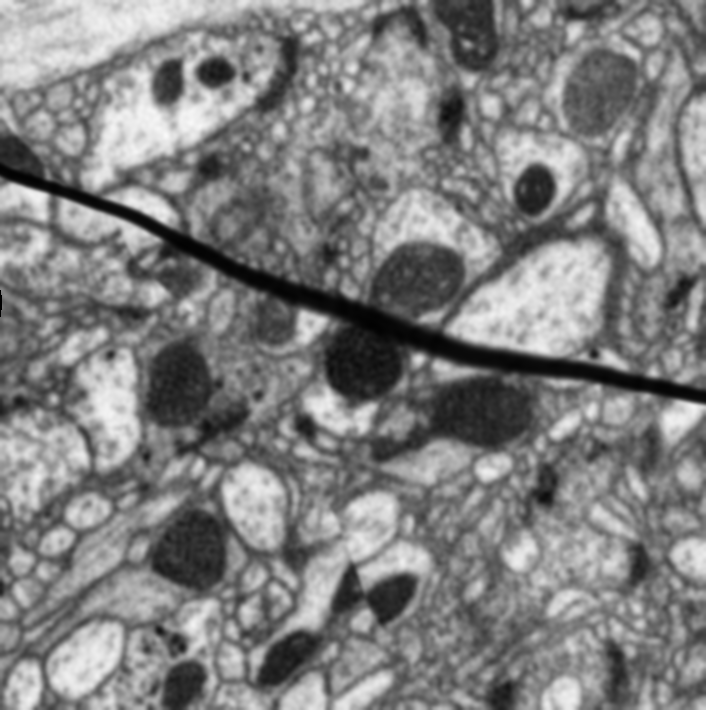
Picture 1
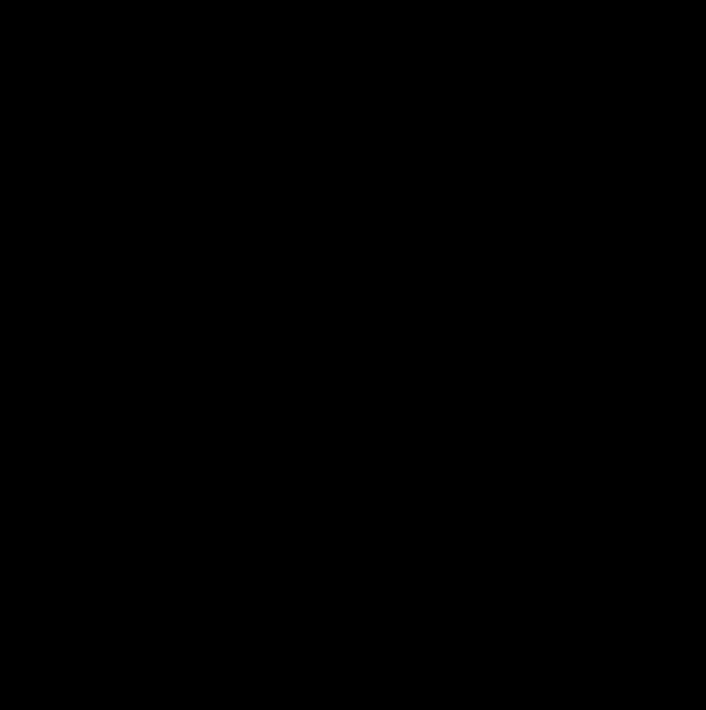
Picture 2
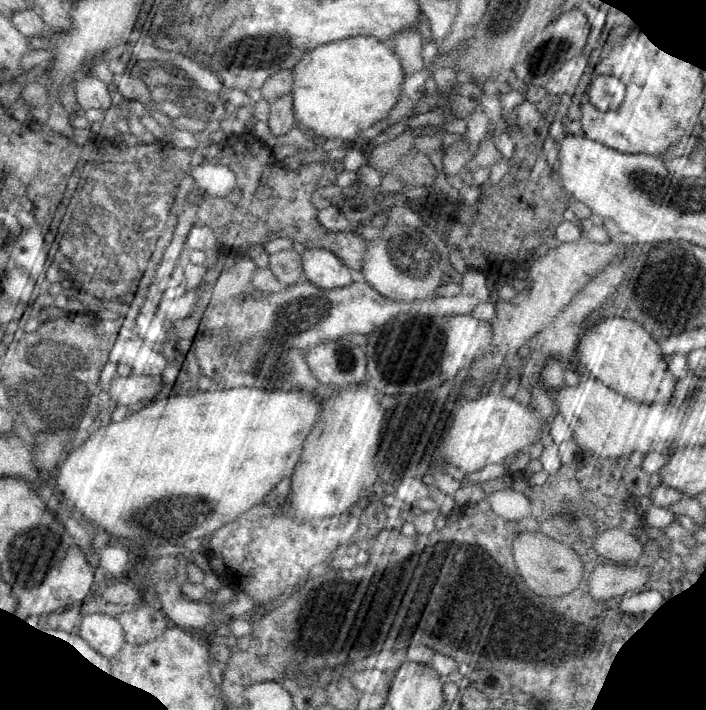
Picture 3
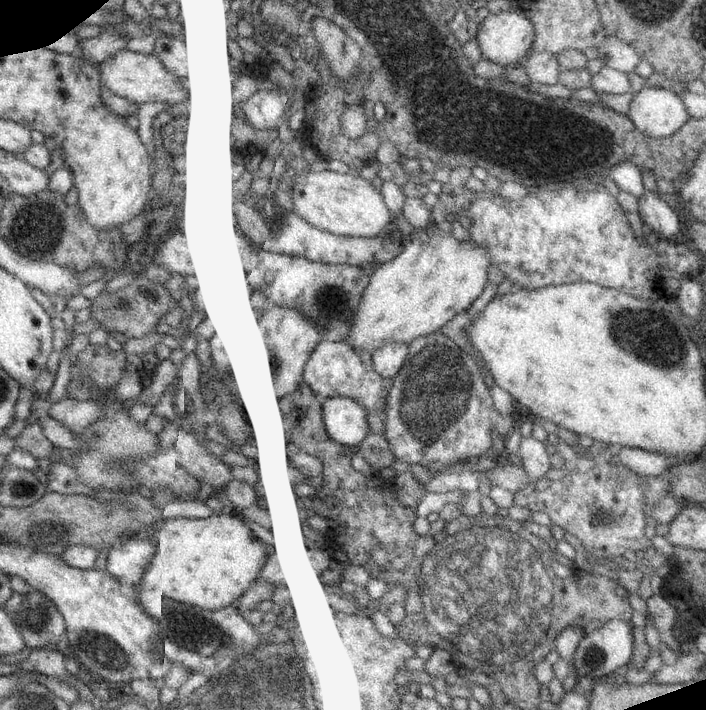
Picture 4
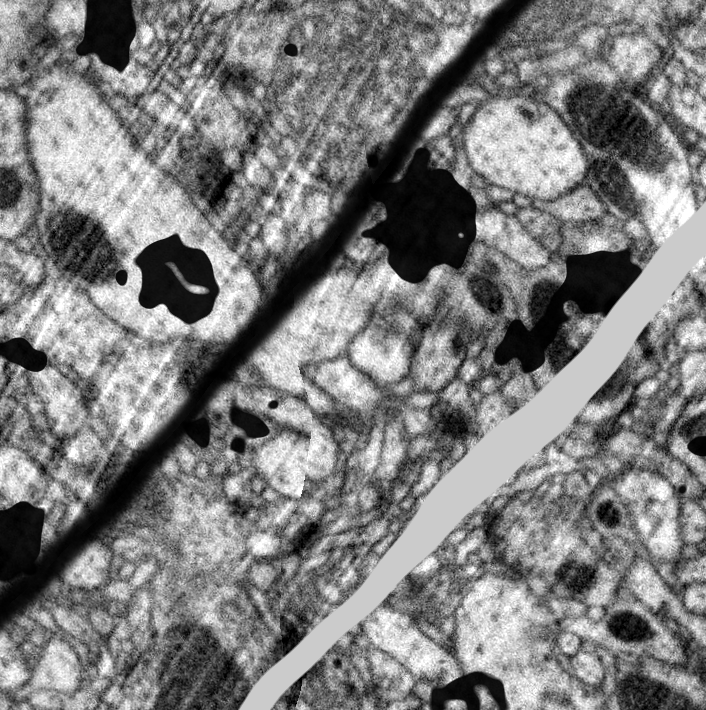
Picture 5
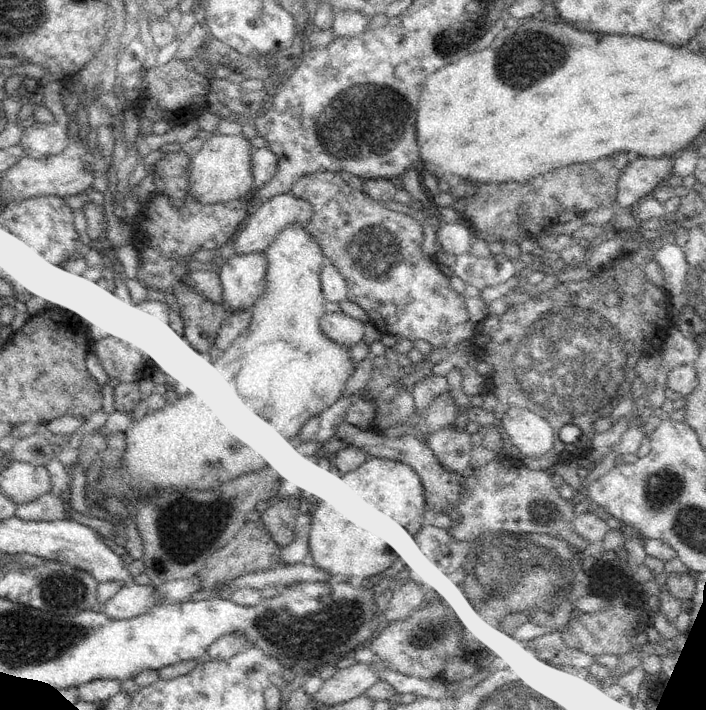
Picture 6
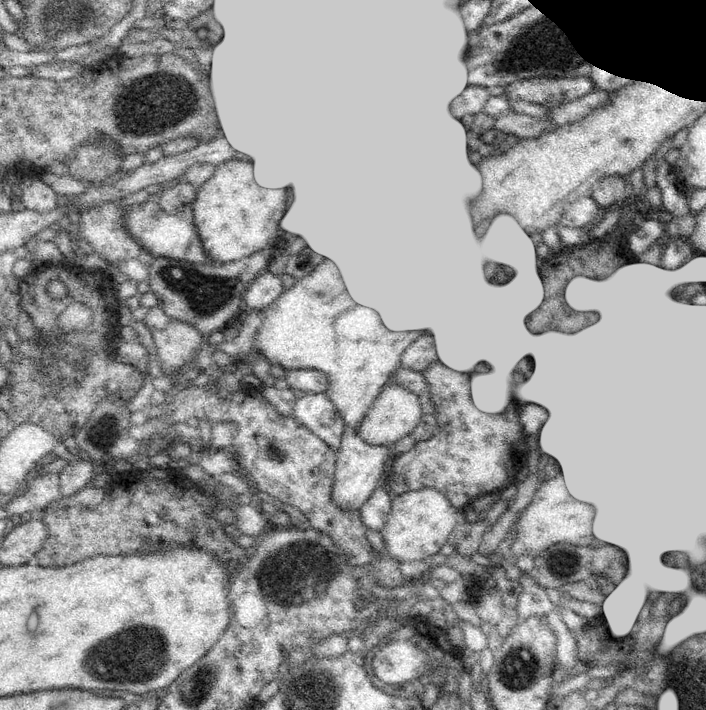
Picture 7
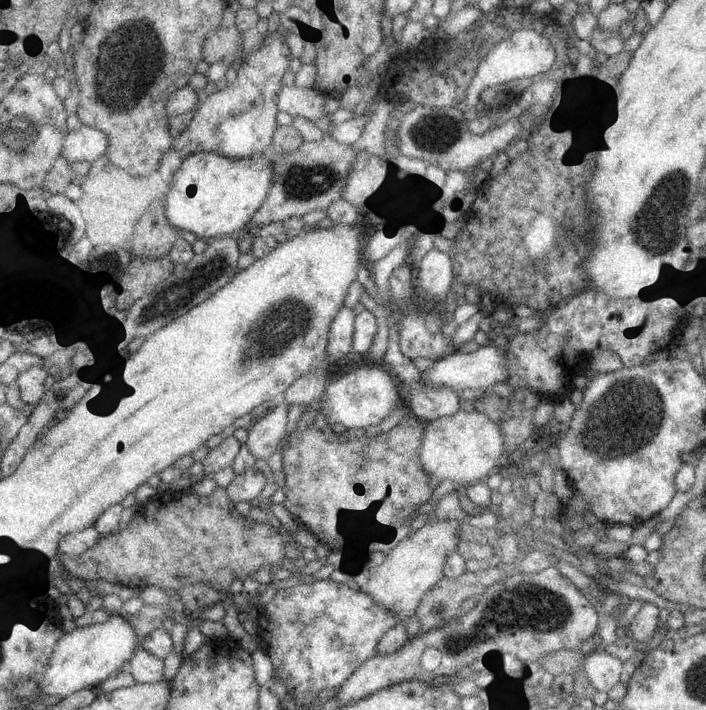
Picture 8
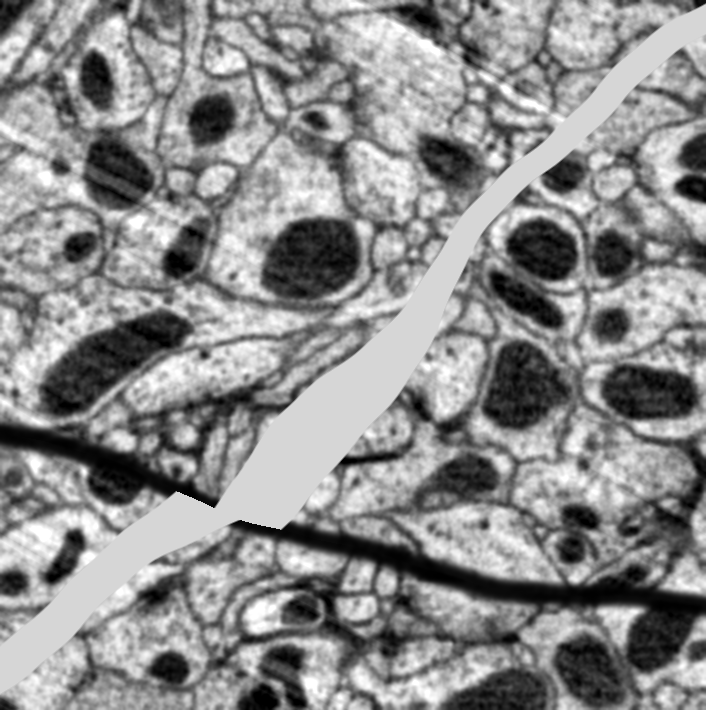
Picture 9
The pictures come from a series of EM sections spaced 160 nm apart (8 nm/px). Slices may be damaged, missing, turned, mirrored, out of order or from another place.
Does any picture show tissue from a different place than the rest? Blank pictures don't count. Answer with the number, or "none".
9

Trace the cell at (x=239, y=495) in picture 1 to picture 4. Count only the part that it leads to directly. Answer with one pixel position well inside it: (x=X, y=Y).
(x=39, y=89)

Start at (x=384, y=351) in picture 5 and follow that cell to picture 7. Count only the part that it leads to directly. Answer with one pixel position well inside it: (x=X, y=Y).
(x=395, y=414)

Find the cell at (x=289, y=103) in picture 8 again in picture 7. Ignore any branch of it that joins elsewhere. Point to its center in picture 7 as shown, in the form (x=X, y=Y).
(x=103, y=227)

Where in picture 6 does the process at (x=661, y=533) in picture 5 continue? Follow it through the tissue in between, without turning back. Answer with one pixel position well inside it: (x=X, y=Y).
(x=23, y=481)

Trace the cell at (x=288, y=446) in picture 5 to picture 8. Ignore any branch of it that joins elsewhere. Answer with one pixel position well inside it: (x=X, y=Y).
(x=467, y=446)

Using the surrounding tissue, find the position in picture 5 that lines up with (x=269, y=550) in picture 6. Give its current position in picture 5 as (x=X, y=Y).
(x=575, y=226)

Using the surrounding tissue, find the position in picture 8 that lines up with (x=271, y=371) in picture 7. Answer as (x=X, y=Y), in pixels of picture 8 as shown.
(x=341, y=274)

